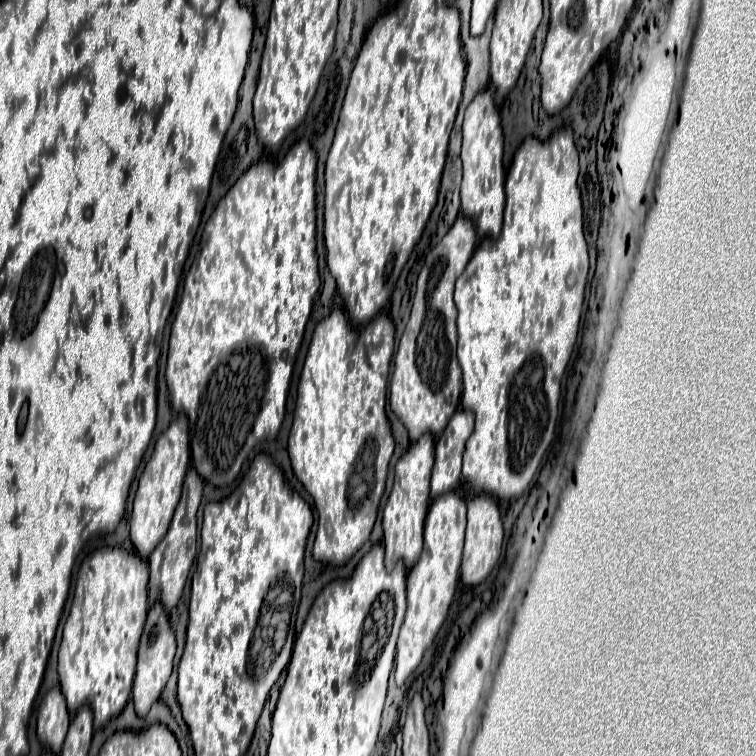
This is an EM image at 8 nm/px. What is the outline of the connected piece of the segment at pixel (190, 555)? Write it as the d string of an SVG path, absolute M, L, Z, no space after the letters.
M190 466L184 478L182 498L180 498L180 504L176 506L168 534L149 557L148 601L150 605L162 602L166 610L172 610L182 596L188 572L196 558L196 512L198 512L200 500L202 500L202 478Z

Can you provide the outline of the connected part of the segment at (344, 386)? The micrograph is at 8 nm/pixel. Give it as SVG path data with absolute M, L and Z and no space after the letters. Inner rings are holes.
M339 306L328 318L318 322L304 360L298 382L298 398L294 422L288 438L288 454L296 478L312 496L318 510L318 532L314 542L314 558L334 566L346 564L356 550L370 538L378 504L384 494L388 462L394 452L394 436L386 422L386 378L394 352L394 324L386 312L380 312L363 333L354 332Z

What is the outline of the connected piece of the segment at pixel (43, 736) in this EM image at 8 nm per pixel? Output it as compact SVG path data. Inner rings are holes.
M50 688L48 694L44 696L40 708L38 708L38 718L36 718L36 732L40 742L50 746L54 754L62 750L62 742L70 724L70 716L66 710L66 700L60 692L60 688Z

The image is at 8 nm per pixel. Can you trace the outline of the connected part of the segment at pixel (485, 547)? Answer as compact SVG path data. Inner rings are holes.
M486 494L472 498L468 502L468 526L466 526L466 544L464 544L464 556L462 556L462 582L466 586L480 584L490 574L490 570L500 558L502 538L504 538L504 530L502 530L500 512L494 498Z

